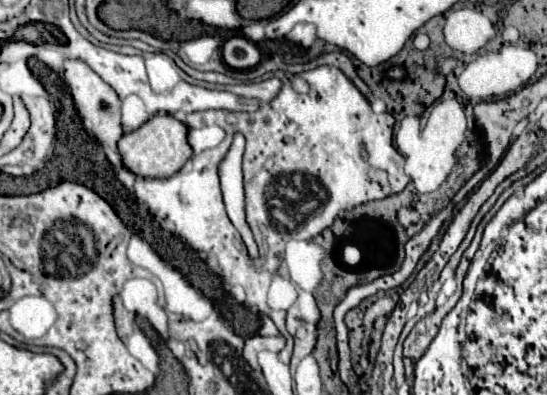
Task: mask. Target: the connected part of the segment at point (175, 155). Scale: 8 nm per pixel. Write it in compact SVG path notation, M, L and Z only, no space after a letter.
M154 115L136 131L120 137L118 151L124 167L140 177L170 177L184 165L184 161L188 161L188 157L192 157L186 133L186 127L172 115Z

